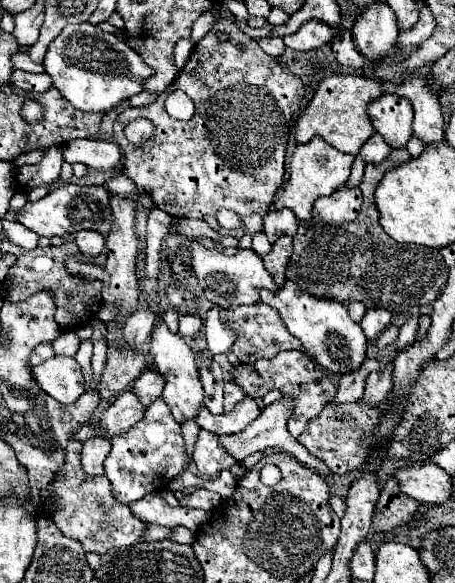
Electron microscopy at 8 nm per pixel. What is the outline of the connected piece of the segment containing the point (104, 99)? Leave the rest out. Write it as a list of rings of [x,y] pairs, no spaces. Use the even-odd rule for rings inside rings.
[[[88,22],[64,26],[60,36],[56,36],[56,40],[50,44],[42,66],[44,72],[54,78],[54,86],[60,90],[60,94],[74,108],[102,114],[114,110],[122,100],[140,94],[148,76],[152,76],[152,70],[148,70],[148,64],[144,64],[142,56],[124,40]]]

